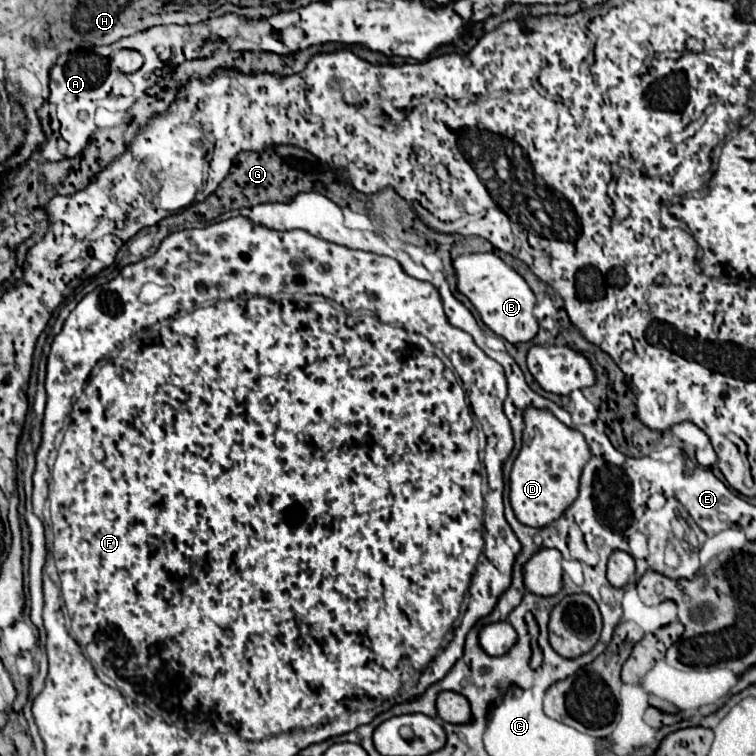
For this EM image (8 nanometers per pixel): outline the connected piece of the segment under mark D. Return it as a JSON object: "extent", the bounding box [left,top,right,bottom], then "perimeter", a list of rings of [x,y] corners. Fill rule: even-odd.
{"extent":[510,406,590,528],"perimeter":[[[528,406],[524,410],[524,436],[522,450],[514,460],[510,472],[510,502],[516,518],[534,528],[548,526],[564,514],[564,510],[576,500],[578,480],[584,464],[590,458],[584,436],[562,424],[550,410]]]}

